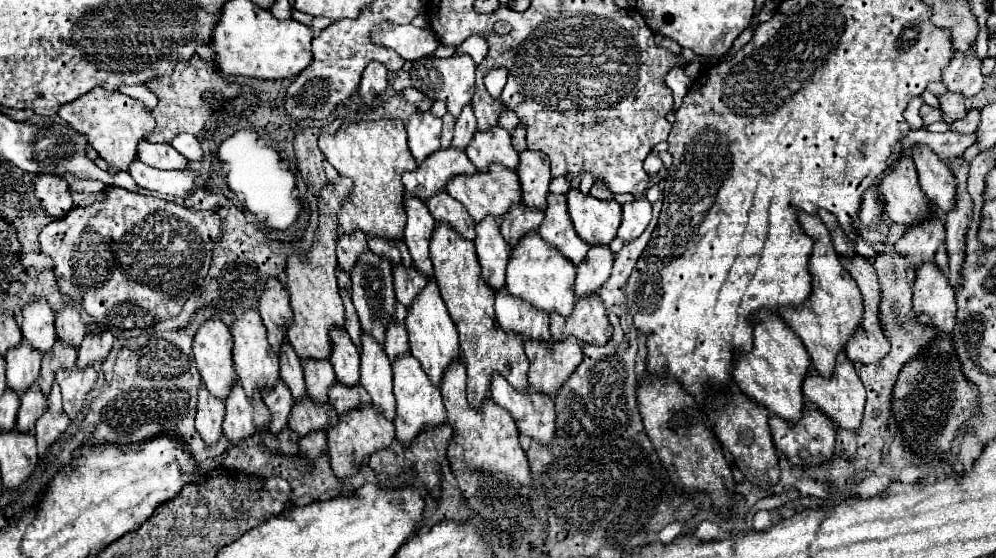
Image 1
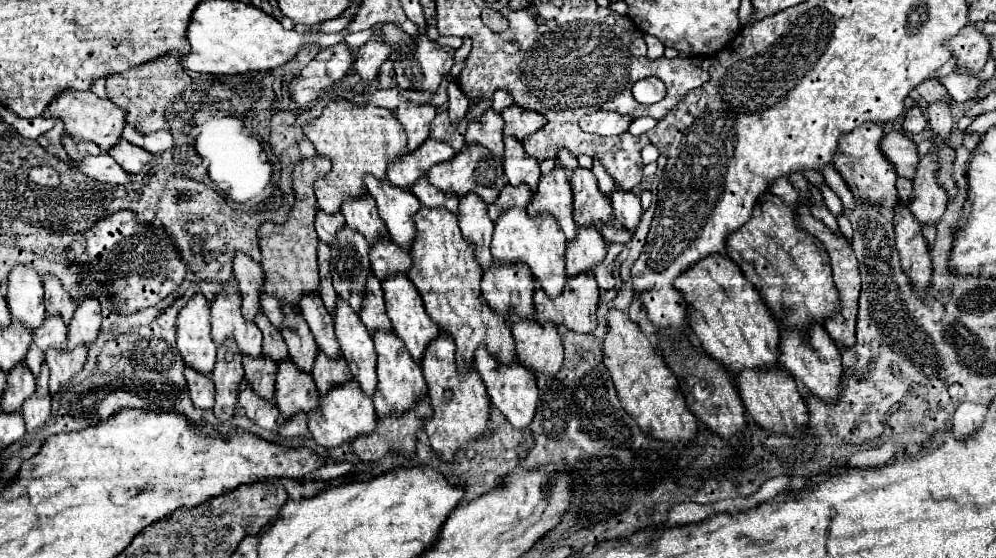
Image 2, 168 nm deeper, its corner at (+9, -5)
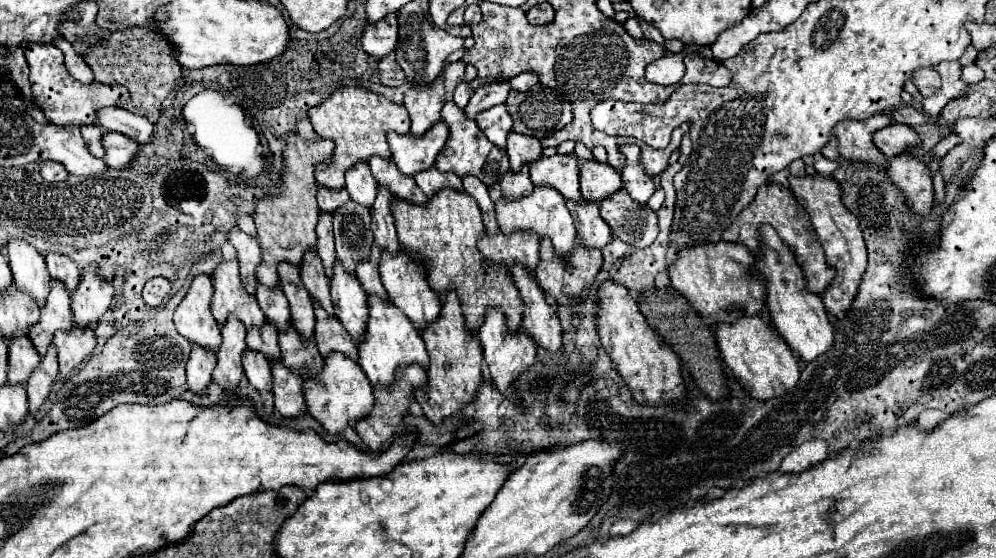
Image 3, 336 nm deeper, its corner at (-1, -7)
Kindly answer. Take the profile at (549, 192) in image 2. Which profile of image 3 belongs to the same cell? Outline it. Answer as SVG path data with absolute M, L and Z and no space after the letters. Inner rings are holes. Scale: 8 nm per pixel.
M553 155L539 157L535 163L529 163L529 173L533 185L551 185L563 197L581 201L579 191L579 165L575 155Z

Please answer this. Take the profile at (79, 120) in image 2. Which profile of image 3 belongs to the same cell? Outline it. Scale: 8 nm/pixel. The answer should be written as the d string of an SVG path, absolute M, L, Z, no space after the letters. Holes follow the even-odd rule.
M27 43L23 47L27 55L27 65L31 69L29 79L31 79L31 93L35 99L35 105L43 111L49 123L55 125L65 125L65 123L75 123L75 125L89 125L95 121L95 111L101 107L113 107L117 99L127 99L129 91L123 85L105 85L105 83L81 83L75 81L65 65L63 65L63 53L55 45L39 45L39 43Z

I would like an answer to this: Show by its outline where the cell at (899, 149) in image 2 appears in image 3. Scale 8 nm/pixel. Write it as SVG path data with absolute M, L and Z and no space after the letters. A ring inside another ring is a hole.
M893 123L893 125L887 125L879 131L875 131L873 133L873 143L877 145L877 149L885 157L891 159L891 157L899 155L901 151L915 149L915 145L919 145L919 137L911 127Z

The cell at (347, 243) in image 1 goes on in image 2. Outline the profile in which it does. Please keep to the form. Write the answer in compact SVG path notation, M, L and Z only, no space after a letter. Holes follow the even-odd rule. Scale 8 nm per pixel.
M321 209L317 211L317 219L315 219L315 229L317 229L317 235L321 241L325 241L327 245L333 245L335 241L335 235L337 235L337 229L341 229L341 225L345 223L343 215L337 213L337 215L327 215L323 213Z

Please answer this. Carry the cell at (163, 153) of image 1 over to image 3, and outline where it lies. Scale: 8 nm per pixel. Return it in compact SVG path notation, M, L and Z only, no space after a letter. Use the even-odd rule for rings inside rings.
M115 131L103 133L101 143L105 147L103 161L107 163L107 167L123 169L123 167L127 167L131 163L131 159L139 151L139 145L133 139L127 139L125 135L117 135Z

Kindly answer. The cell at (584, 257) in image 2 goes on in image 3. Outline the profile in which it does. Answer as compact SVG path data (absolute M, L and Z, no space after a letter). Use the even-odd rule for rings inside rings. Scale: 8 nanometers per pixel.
M565 199L567 209L571 211L577 227L577 239L587 245L587 247L597 247L603 249L611 239L611 229L599 215L599 205L597 203L585 203L583 199L579 203Z

